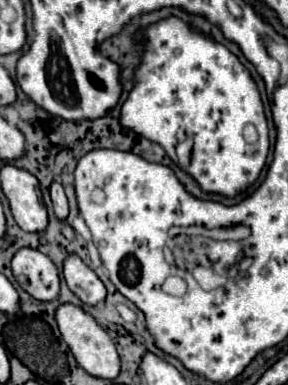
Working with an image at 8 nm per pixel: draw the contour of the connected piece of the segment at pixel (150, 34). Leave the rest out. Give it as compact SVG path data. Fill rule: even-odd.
M167 17L145 27L145 39L145 53L141 55L133 77L135 85L121 105L119 123L145 139L159 143L167 155L175 155L177 143L183 141L185 135L193 133L195 145L187 169L189 175L195 177L195 181L201 185L201 189L207 193L221 193L225 197L235 197L237 193L245 191L259 177L269 153L267 119L263 113L259 89L251 73L225 45L213 41L201 31L195 31L177 17ZM245 125L253 125L257 129L259 139L255 143L245 141Z

